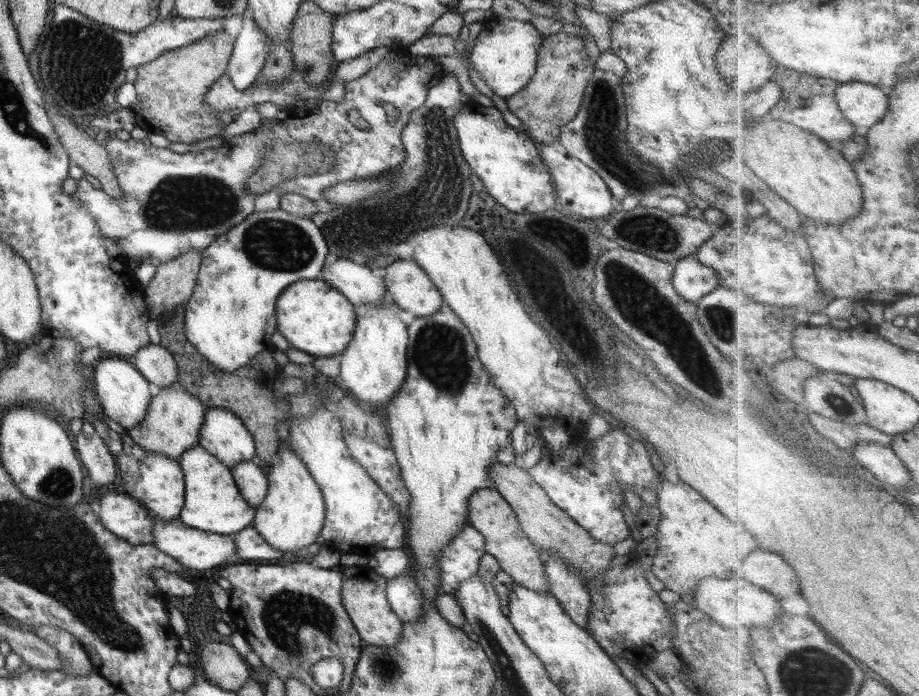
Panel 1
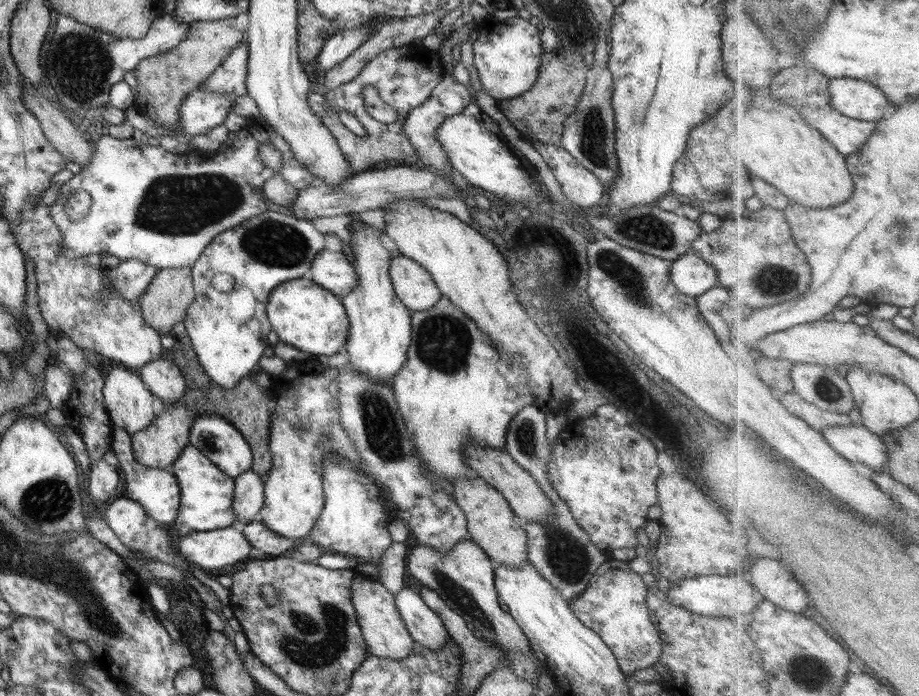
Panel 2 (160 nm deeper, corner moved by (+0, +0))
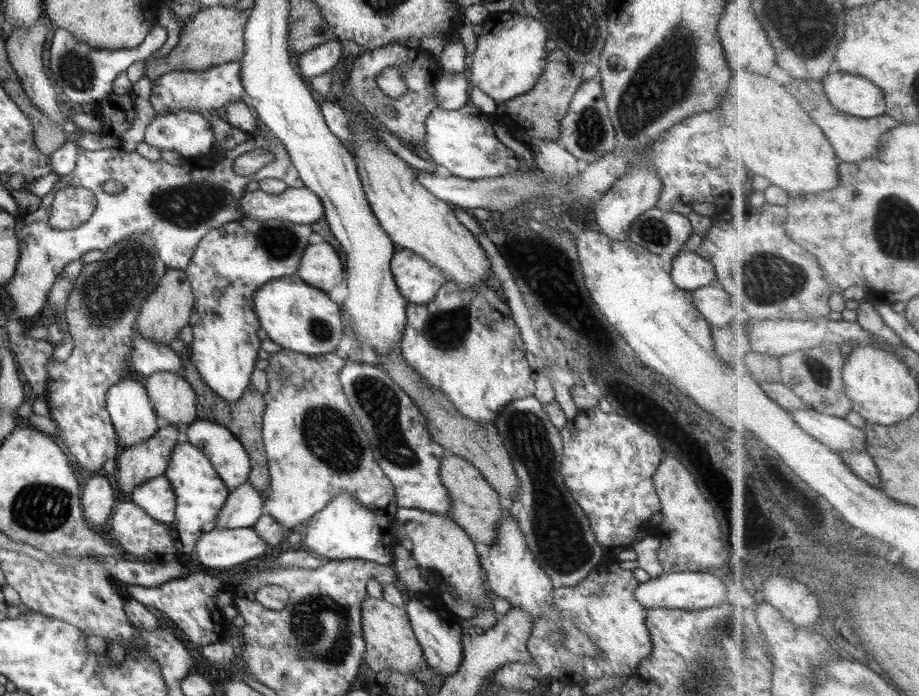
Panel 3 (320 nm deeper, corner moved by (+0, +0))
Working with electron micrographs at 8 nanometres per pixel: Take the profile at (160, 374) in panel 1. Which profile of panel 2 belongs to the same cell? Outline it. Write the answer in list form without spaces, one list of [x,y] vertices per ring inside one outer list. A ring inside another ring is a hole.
[[[165,353],[138,370],[140,378],[156,398],[165,406],[180,403],[186,390],[186,379],[176,363]]]

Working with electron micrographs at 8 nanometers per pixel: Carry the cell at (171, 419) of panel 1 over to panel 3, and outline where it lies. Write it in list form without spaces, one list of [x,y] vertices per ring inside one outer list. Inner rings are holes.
[[[168,424],[159,430],[148,441],[142,441],[130,448],[119,451],[116,465],[118,476],[113,479],[115,487],[120,487],[120,494],[128,496],[137,486],[164,475],[173,448],[180,442],[180,427]]]

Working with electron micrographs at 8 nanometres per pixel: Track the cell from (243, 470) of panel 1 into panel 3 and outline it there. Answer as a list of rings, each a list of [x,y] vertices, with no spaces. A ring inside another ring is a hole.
[[[248,481],[229,492],[224,506],[215,518],[217,530],[250,529],[263,513],[264,494]]]

